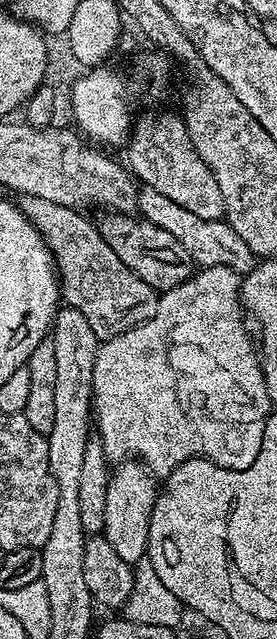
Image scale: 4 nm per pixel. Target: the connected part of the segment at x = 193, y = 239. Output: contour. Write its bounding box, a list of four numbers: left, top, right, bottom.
[138,187,257,277]

